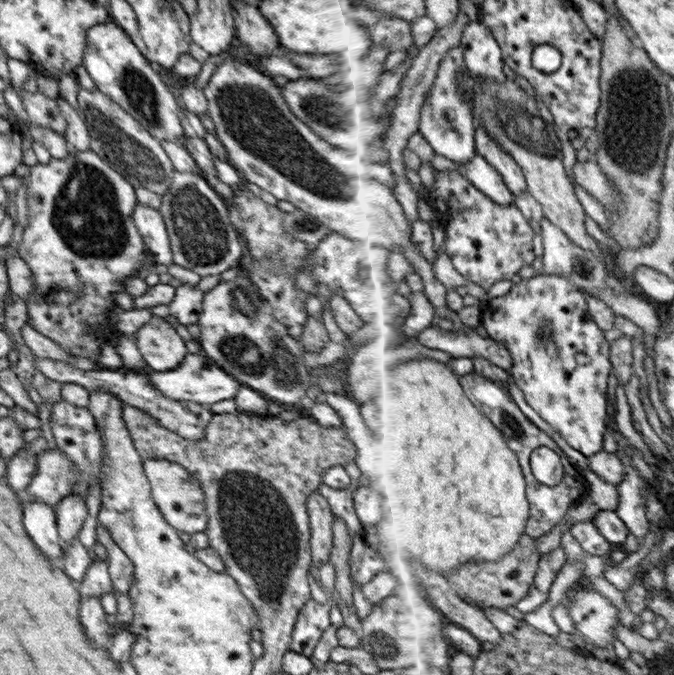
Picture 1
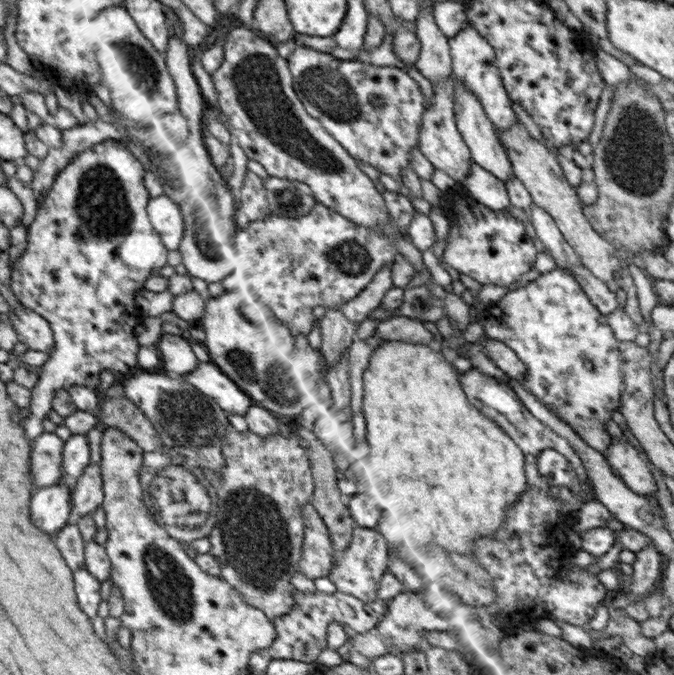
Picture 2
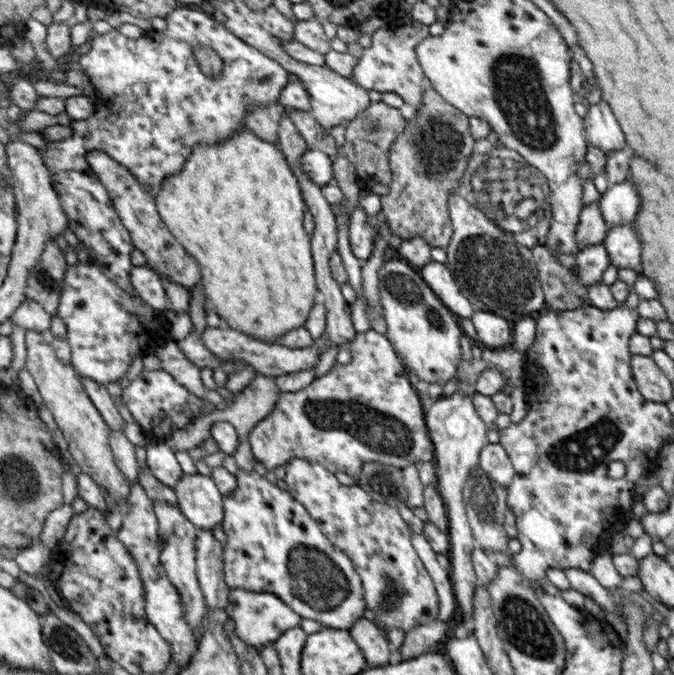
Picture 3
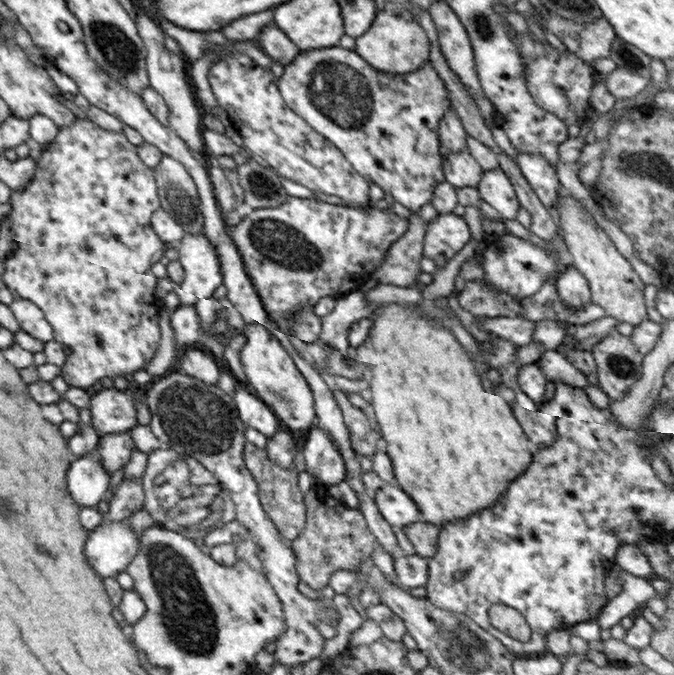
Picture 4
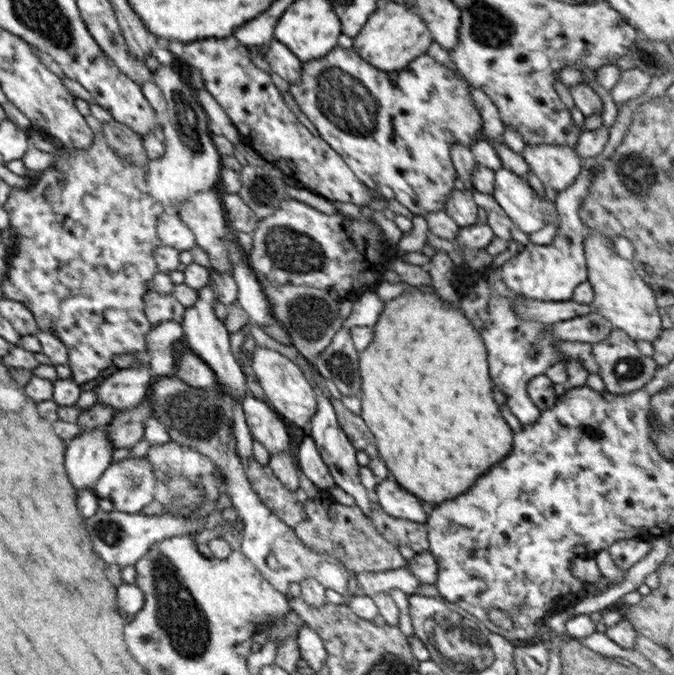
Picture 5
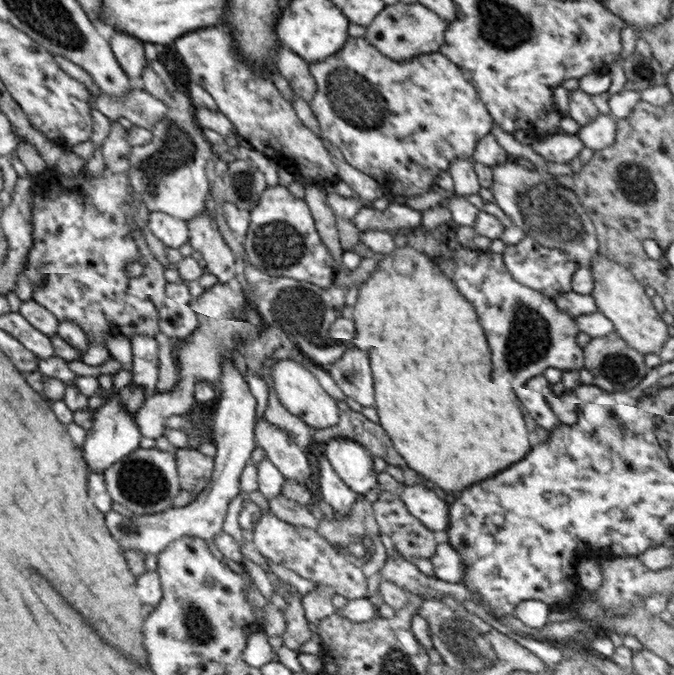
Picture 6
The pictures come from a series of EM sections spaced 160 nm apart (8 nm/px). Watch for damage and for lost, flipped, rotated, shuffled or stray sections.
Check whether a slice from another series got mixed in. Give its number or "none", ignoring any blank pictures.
none

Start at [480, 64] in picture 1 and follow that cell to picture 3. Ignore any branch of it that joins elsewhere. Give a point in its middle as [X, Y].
[133, 524]

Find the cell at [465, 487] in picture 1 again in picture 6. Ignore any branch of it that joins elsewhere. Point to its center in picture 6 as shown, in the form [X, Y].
[442, 371]

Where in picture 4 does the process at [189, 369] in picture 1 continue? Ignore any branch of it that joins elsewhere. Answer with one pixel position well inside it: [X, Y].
[254, 414]

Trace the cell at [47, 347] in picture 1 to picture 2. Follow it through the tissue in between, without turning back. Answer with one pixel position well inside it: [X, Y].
[34, 332]

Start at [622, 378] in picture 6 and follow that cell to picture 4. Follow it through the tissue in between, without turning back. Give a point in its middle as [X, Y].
[620, 362]

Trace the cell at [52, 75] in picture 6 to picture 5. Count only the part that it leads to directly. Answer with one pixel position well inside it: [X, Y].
[32, 87]

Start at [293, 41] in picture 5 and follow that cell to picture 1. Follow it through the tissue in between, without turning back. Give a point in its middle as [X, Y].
[316, 26]

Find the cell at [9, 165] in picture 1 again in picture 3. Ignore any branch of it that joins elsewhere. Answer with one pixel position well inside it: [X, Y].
[663, 583]

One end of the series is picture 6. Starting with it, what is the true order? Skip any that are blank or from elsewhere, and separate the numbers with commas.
6, 5, 4, 3, 2, 1

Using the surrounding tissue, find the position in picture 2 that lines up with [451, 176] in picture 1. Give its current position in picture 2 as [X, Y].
[438, 177]

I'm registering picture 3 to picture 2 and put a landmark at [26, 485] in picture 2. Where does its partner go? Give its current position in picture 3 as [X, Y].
[660, 218]

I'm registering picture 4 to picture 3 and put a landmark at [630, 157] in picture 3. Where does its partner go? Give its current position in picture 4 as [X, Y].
[67, 542]

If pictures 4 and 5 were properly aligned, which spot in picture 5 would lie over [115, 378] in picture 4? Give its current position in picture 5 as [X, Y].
[105, 375]

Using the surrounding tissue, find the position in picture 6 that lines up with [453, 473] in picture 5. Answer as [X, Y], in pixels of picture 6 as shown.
[469, 475]

